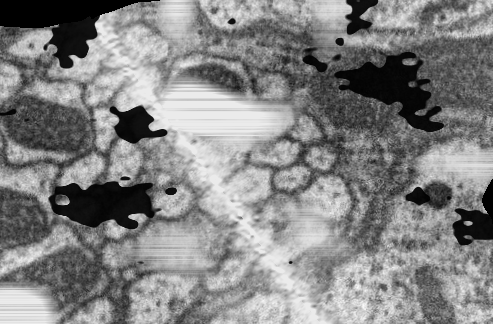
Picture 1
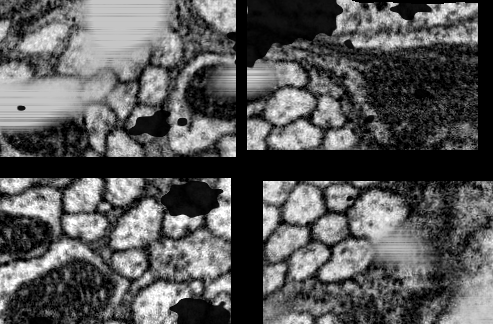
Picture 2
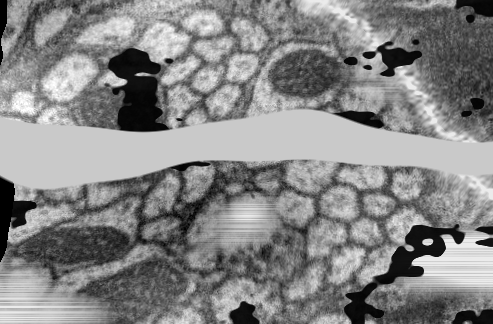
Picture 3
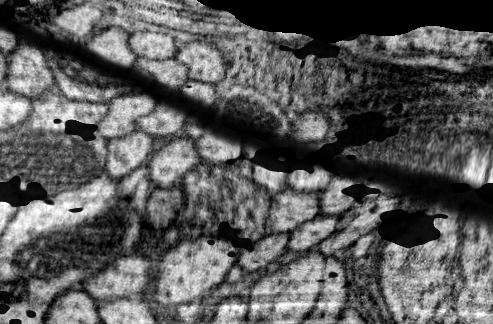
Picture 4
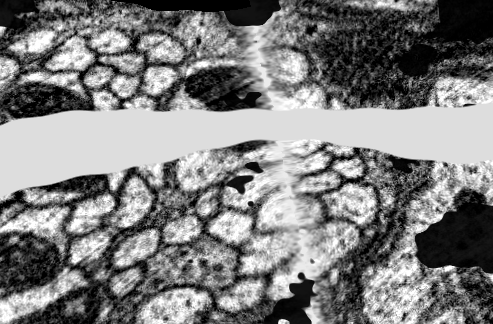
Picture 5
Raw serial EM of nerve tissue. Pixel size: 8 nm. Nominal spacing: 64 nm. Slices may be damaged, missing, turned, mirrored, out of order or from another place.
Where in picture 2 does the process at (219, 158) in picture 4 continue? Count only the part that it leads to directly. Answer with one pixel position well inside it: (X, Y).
(180, 222)

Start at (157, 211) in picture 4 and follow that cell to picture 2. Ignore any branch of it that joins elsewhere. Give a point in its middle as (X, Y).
(133, 265)

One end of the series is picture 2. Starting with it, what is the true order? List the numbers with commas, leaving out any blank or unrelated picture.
2, 3, 1, 5, 4

